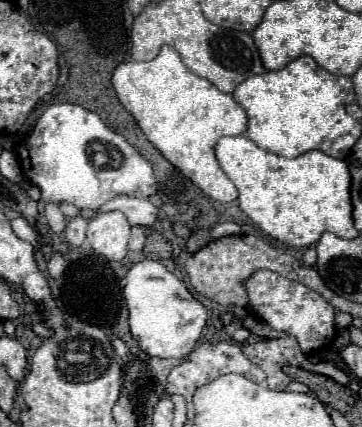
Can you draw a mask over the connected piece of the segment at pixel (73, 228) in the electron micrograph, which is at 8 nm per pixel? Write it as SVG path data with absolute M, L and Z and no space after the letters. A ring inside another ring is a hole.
M74 217L68 221L66 229L64 229L64 235L66 235L66 241L72 245L72 247L80 247L84 237L86 237L86 229L88 229L88 221L84 217Z

